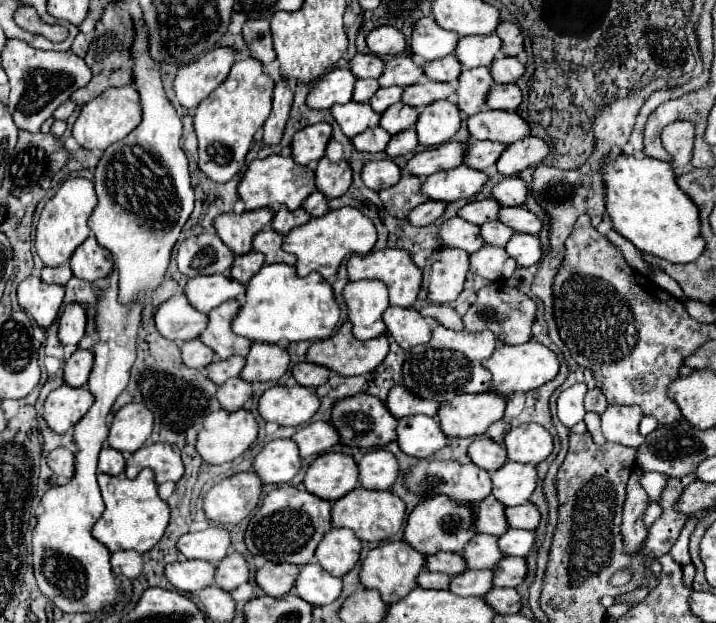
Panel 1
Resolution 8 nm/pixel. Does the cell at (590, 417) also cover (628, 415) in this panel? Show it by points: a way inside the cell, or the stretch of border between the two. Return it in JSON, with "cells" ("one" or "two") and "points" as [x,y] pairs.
{"cells":"two","points":[[601,415],[602,434],[604,434],[604,438],[606,438],[608,442]]}

